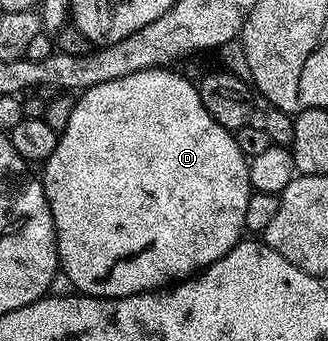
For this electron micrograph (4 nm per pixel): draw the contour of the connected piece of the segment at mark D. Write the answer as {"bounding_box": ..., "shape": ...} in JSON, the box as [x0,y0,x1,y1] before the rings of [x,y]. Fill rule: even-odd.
{"bounding_box":[41,67,253,297],"shape":[[[171,67],[146,69],[125,75],[125,79],[109,79],[109,83],[97,83],[97,87],[82,90],[75,97],[69,127],[58,134],[56,149],[42,162],[41,180],[55,228],[59,267],[61,272],[69,275],[69,279],[73,279],[73,287],[80,294],[88,297],[128,297],[158,291],[206,269],[224,257],[244,236],[245,206],[253,192],[249,179],[249,159],[241,155],[241,147],[237,147],[234,132],[221,127],[221,123],[217,123],[217,119],[205,111],[205,103],[201,103],[196,82],[175,71]]]}

